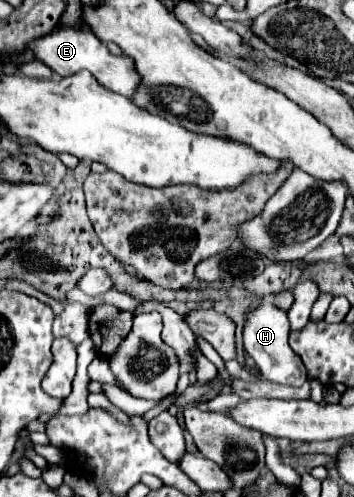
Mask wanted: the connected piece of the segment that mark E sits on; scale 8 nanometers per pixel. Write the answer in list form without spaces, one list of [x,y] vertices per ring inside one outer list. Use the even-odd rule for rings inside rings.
[[[56,28],[54,32],[50,32],[48,36],[40,38],[40,40],[34,40],[30,44],[30,48],[34,50],[36,58],[40,62],[44,62],[46,66],[50,66],[56,74],[60,76],[72,76],[80,70],[88,70],[92,72],[98,82],[102,82],[108,90],[116,92],[116,94],[122,94],[126,98],[134,98],[136,94],[136,88],[140,84],[140,74],[136,72],[134,68],[134,60],[126,54],[120,54],[120,56],[114,56],[108,52],[106,44],[94,36],[92,30],[74,30],[74,28]]]

